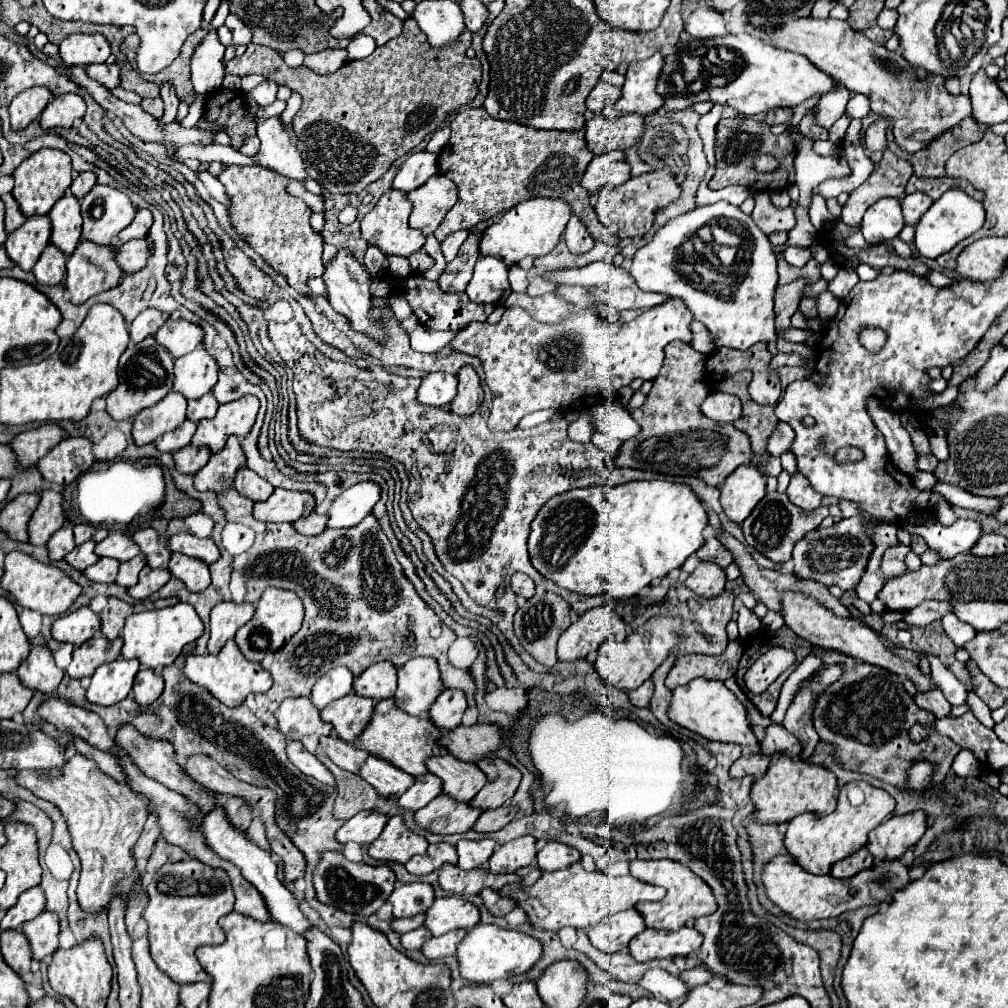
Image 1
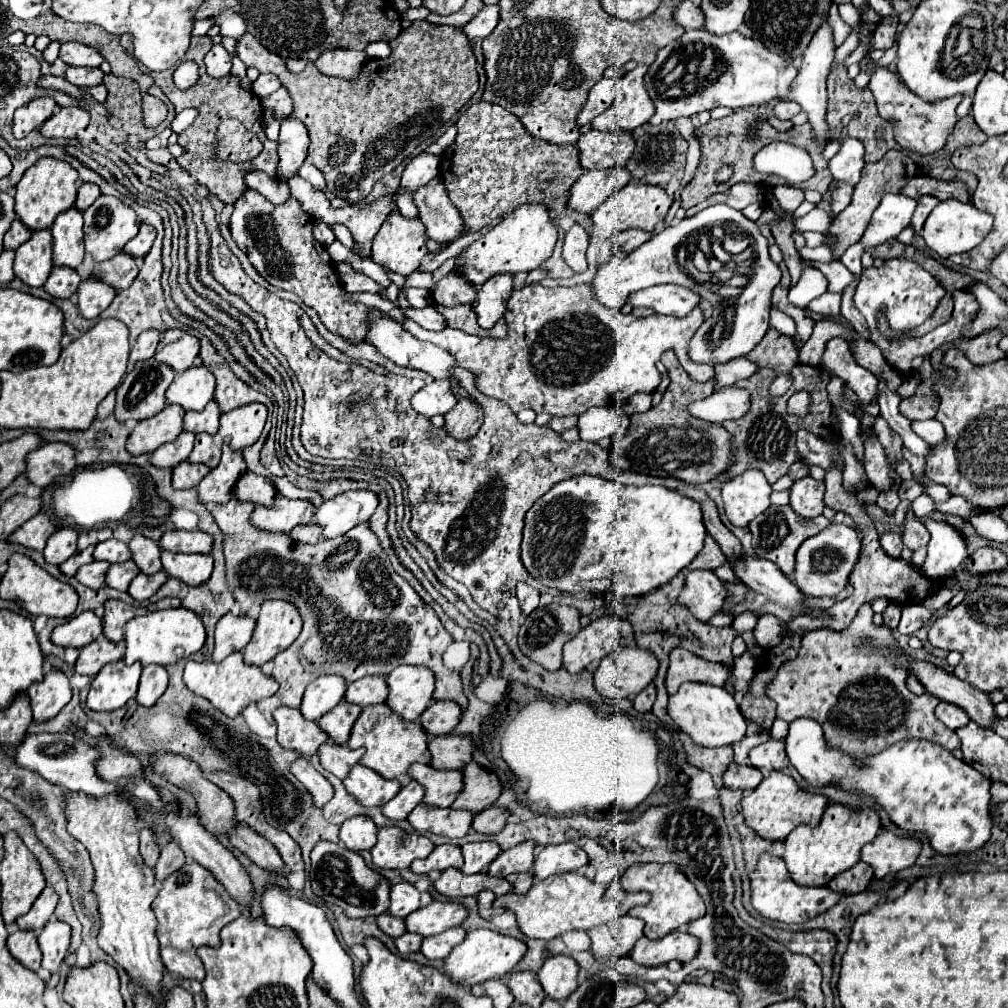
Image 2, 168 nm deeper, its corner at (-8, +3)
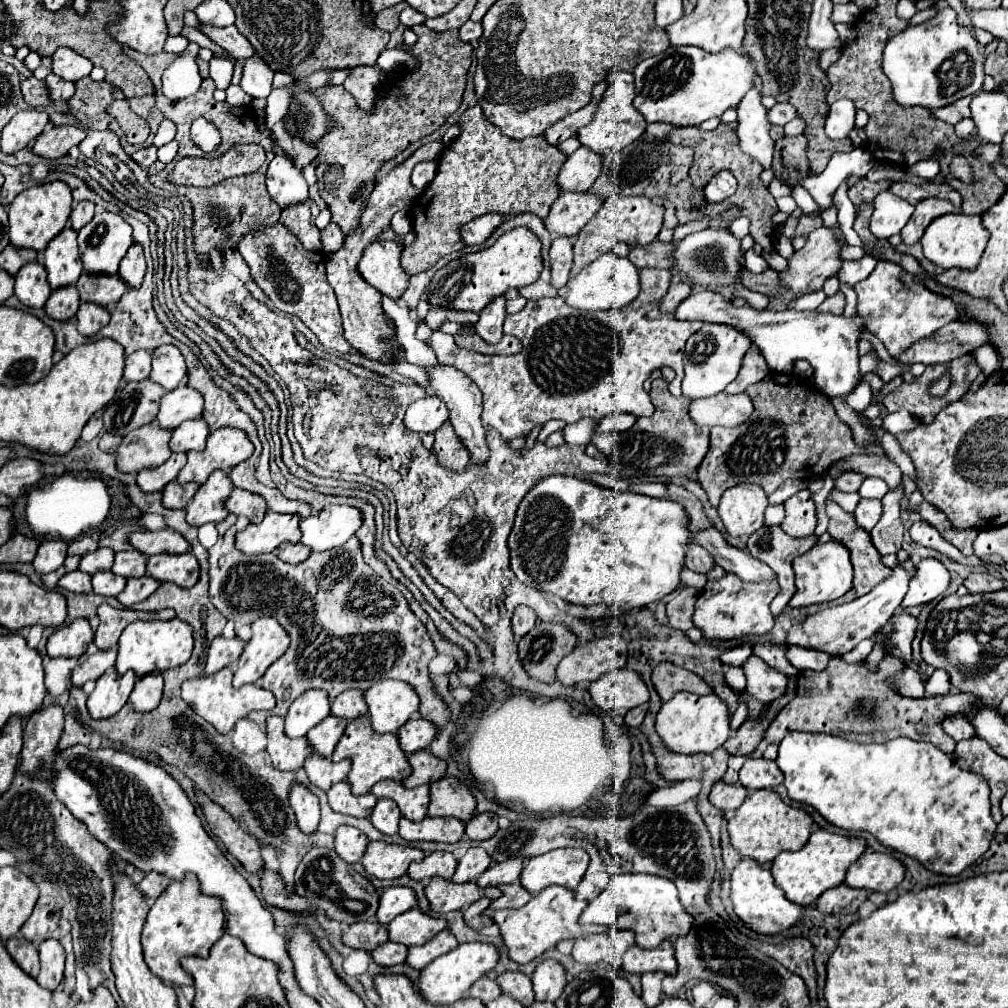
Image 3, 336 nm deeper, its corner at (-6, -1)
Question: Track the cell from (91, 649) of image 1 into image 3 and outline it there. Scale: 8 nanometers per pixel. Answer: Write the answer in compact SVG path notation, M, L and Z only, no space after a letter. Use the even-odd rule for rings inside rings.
M97 650L93 654L83 654L77 658L77 666L73 668L73 686L83 686L87 680L97 680L101 674L105 674L109 668L115 666L117 650Z

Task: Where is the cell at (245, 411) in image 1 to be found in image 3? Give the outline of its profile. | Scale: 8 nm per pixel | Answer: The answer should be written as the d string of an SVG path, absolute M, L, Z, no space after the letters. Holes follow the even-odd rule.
M219 428L207 438L207 448L201 452L187 452L187 464L181 468L177 482L199 482L203 484L209 474L217 468L231 470L237 462L247 460L253 454L253 444L247 432L239 428Z

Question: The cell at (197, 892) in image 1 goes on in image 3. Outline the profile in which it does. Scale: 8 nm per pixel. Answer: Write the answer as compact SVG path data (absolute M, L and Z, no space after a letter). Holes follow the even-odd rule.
M185 874L183 880L173 880L151 906L143 926L143 954L147 966L165 982L193 984L193 978L181 968L183 956L209 956L211 946L225 932L225 914L221 898L207 896L199 888L195 874Z

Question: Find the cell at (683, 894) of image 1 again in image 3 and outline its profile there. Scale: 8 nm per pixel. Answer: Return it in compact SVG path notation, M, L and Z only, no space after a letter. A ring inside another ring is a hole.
M619 874L611 880L609 888L603 890L595 900L587 904L587 910L581 914L581 924L605 924L605 926L617 926L619 916L629 916L633 924L629 924L629 930L635 930L635 944L641 948L655 948L663 940L671 936L683 936L691 924L693 918L685 912L675 882L663 876L653 874Z

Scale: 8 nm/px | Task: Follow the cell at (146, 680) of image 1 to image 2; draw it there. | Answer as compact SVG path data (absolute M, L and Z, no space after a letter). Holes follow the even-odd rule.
M157 664L145 666L139 680L137 702L141 706L153 706L157 698L165 692L165 688L167 688L167 670Z

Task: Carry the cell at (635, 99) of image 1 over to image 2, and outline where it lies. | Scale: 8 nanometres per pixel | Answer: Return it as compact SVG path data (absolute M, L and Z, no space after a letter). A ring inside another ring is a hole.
M639 64L635 70L619 78L619 98L605 112L591 120L591 128L599 132L633 132L649 122L655 106L643 86L647 66Z

